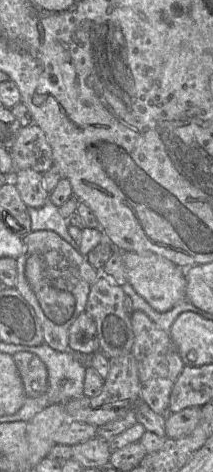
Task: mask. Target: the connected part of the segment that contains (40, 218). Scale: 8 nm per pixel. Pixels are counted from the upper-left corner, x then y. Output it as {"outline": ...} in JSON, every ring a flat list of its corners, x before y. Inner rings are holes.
{"outline":[[49,199,40,208,28,207,28,213,31,219,32,231,53,231,79,252,79,245,68,233,67,220,60,215,58,207,52,204]]}

